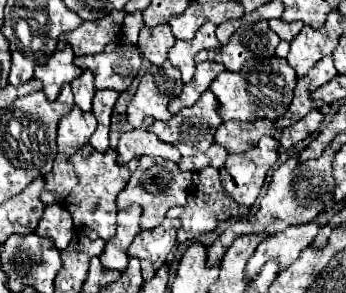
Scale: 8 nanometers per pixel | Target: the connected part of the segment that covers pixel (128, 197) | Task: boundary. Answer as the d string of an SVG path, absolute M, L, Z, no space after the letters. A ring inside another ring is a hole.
M142 156L138 160L138 168L132 172L128 186L120 192L120 198L116 198L116 206L118 210L126 210L130 208L134 202L142 206L142 218L140 218L140 228L142 230L152 230L156 226L162 224L166 212L172 206L186 206L186 196L188 196L188 186L192 180L192 172L182 172L178 168L178 164L168 162L168 160L160 160L158 164L154 164L152 158Z

